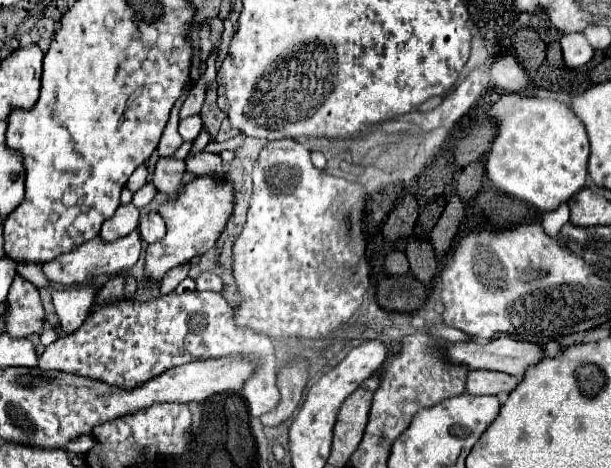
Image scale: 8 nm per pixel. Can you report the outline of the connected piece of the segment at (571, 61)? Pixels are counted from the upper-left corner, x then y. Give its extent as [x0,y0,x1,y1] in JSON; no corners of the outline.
[561,33,593,67]

